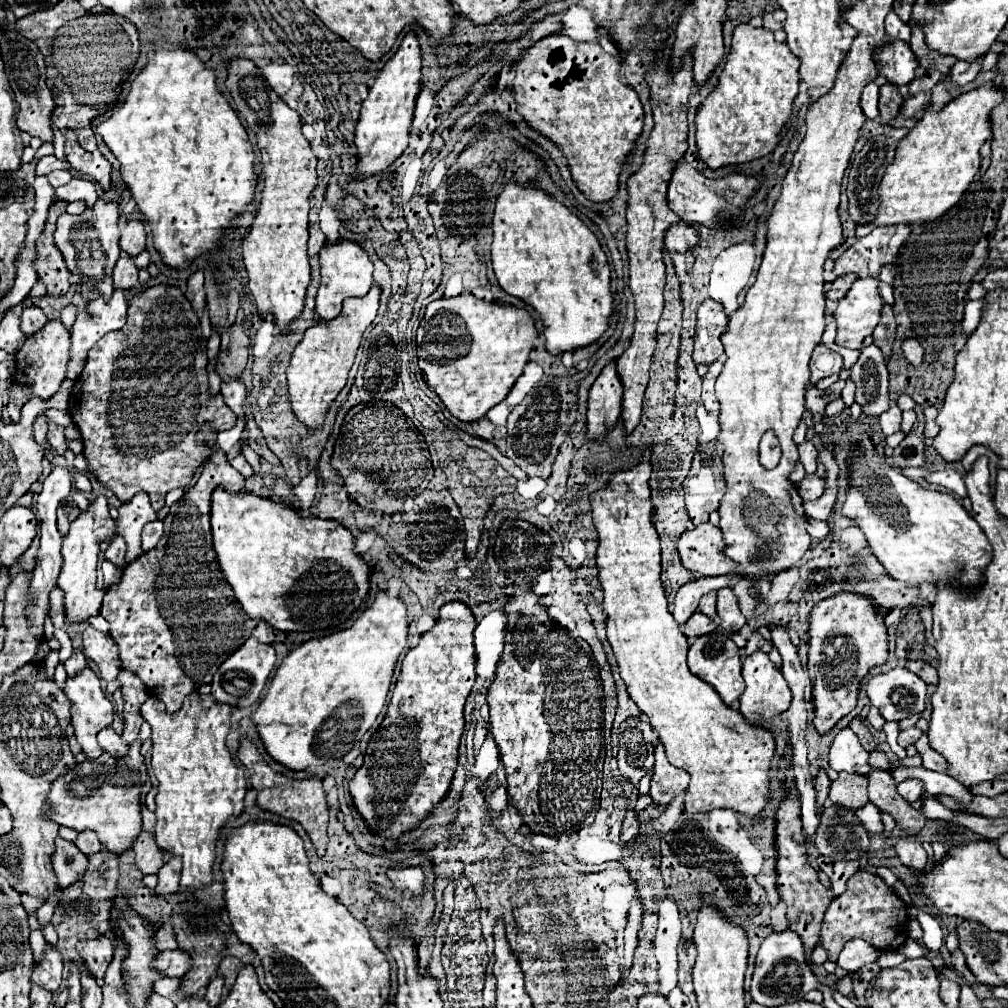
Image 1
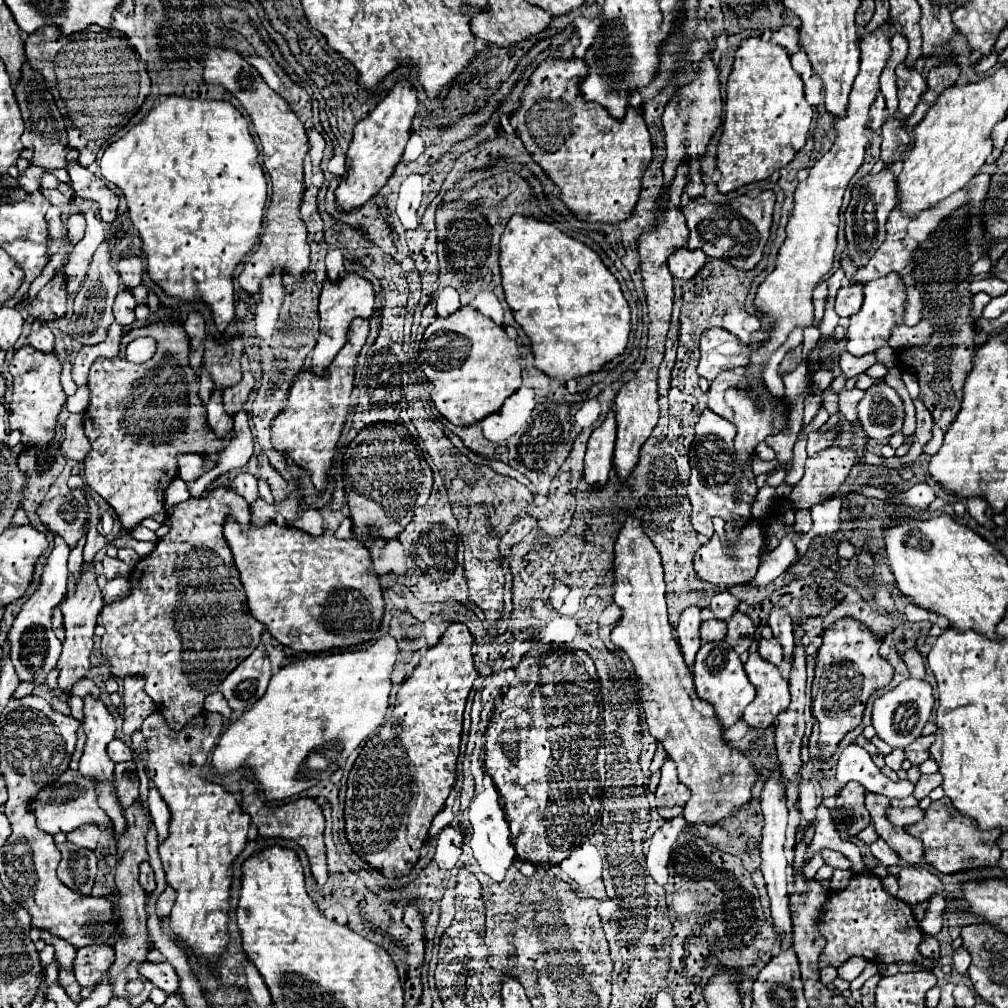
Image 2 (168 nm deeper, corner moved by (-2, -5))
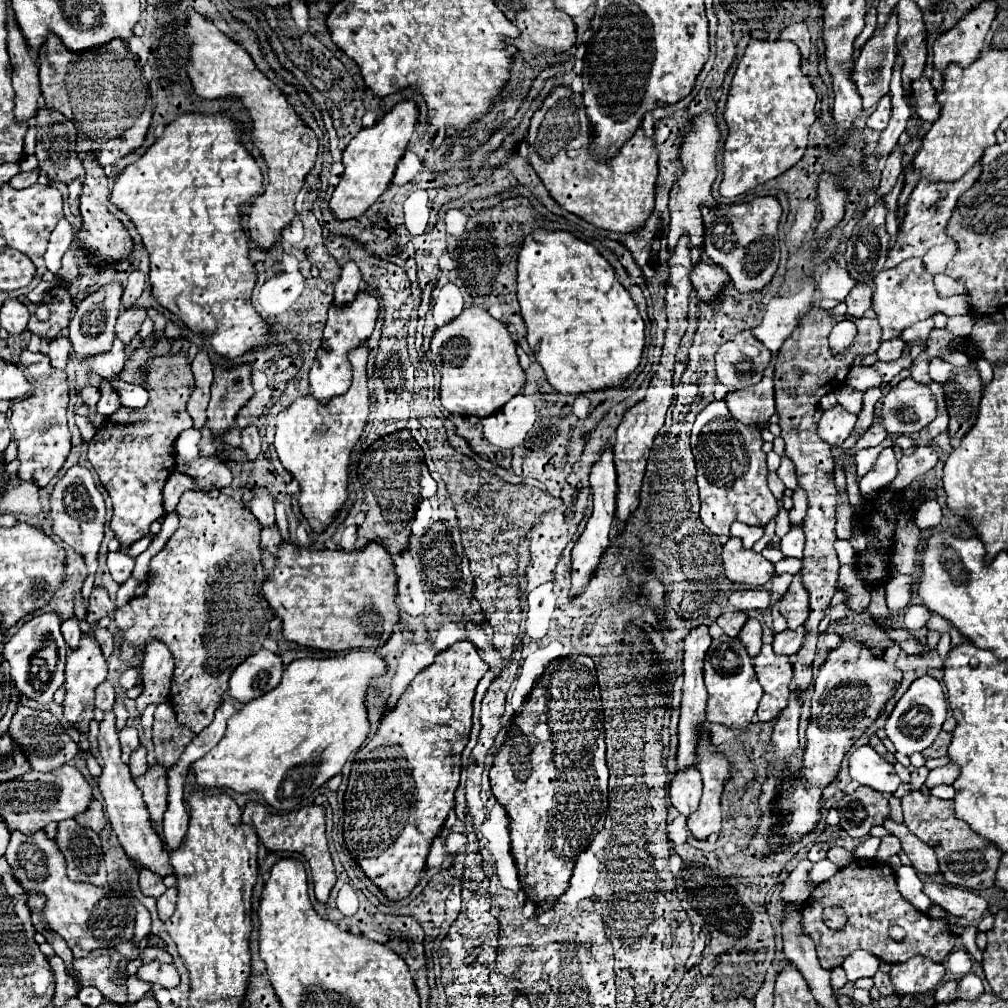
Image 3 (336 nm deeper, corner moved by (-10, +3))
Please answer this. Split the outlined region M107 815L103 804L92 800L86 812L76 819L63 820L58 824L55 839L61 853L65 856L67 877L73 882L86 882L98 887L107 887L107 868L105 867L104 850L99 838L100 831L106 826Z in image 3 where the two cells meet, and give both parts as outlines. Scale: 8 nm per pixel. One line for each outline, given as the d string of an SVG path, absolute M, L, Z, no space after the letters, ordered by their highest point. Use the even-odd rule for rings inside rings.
M95 799L90 803L88 810L81 813L75 820L80 823L81 826L92 829L97 833L100 833L108 822L107 815L105 815L105 811L103 809L103 804Z
M75 819L63 820L57 830L55 839L65 856L69 880L107 887L107 868L99 833L81 826Z

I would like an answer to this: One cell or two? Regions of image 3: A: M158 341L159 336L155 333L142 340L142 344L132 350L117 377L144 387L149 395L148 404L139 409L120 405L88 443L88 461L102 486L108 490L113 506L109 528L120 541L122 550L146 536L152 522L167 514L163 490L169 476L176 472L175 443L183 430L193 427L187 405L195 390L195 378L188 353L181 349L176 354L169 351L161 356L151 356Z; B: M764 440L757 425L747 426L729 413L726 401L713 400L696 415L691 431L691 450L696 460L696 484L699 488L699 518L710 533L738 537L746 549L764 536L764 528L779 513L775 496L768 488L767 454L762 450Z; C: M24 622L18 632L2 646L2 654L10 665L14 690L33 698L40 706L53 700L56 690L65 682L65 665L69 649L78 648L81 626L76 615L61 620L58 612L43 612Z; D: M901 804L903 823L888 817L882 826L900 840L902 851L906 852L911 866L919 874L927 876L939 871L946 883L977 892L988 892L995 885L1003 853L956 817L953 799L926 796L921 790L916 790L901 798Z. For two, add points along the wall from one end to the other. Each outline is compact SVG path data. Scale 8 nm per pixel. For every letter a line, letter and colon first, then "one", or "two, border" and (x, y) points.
A: one
B: two, border (762, 527), (735, 520), (729, 527), (729, 535)
C: two, border (61, 620), (60, 631), (65, 644), (69, 648)
D: two, border (902, 823), (933, 849), (939, 870)

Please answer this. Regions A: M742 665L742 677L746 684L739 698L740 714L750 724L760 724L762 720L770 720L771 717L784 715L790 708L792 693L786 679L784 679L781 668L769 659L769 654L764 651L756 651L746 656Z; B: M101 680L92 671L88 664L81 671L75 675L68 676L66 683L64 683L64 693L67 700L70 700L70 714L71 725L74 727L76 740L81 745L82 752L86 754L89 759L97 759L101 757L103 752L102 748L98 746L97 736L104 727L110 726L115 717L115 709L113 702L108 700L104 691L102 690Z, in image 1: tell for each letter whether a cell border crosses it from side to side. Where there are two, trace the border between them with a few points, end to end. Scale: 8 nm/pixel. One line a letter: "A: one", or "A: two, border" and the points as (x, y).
A: one
B: one

